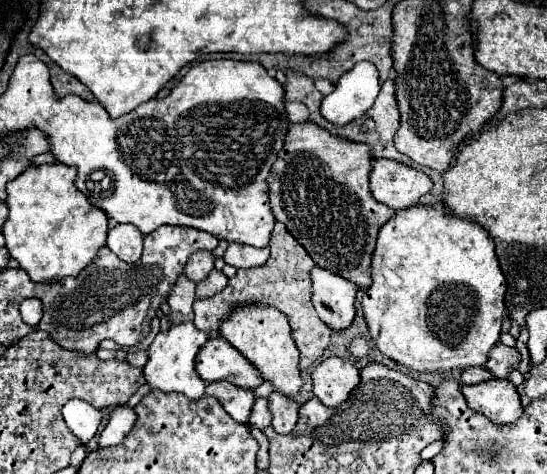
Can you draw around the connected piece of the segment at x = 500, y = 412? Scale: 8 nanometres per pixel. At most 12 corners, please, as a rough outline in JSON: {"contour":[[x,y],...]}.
{"contour":[[508,380],[462,386],[466,402],[496,424],[522,416]]}

